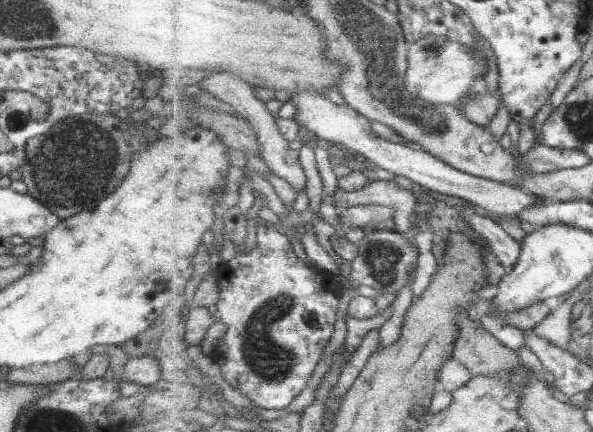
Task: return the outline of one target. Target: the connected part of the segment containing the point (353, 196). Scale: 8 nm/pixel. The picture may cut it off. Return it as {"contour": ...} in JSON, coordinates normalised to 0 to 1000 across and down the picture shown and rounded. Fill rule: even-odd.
{"contour":[[[639,417],[604,442],[567,440],[560,454],[567,484],[602,475],[637,472],[666,484],[663,519],[668,537],[693,549],[700,535],[691,507],[707,488],[707,472],[691,438],[681,438],[664,419]]]}

